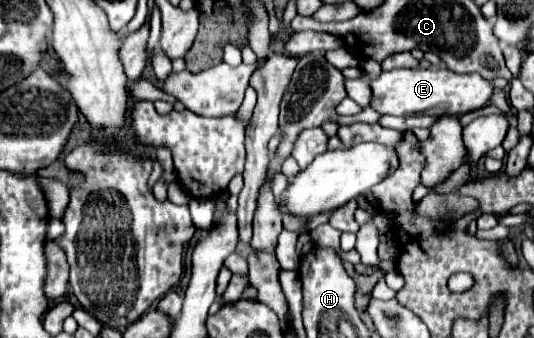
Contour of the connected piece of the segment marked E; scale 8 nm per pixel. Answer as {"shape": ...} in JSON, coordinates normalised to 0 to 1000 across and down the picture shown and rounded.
{"shape":[[[747,201],[747,207],[732,207],[732,213],[713,213],[710,231],[695,237],[695,260],[699,260],[699,302],[695,314],[713,331],[713,337],[736,337],[736,343],[788,343],[788,337],[803,337],[803,343],[867,343],[875,331],[897,325],[904,320],[916,296],[919,278],[938,260],[949,260],[949,237],[942,231],[927,231],[927,237],[908,237],[897,219],[856,219],[845,213],[841,201]]]}

